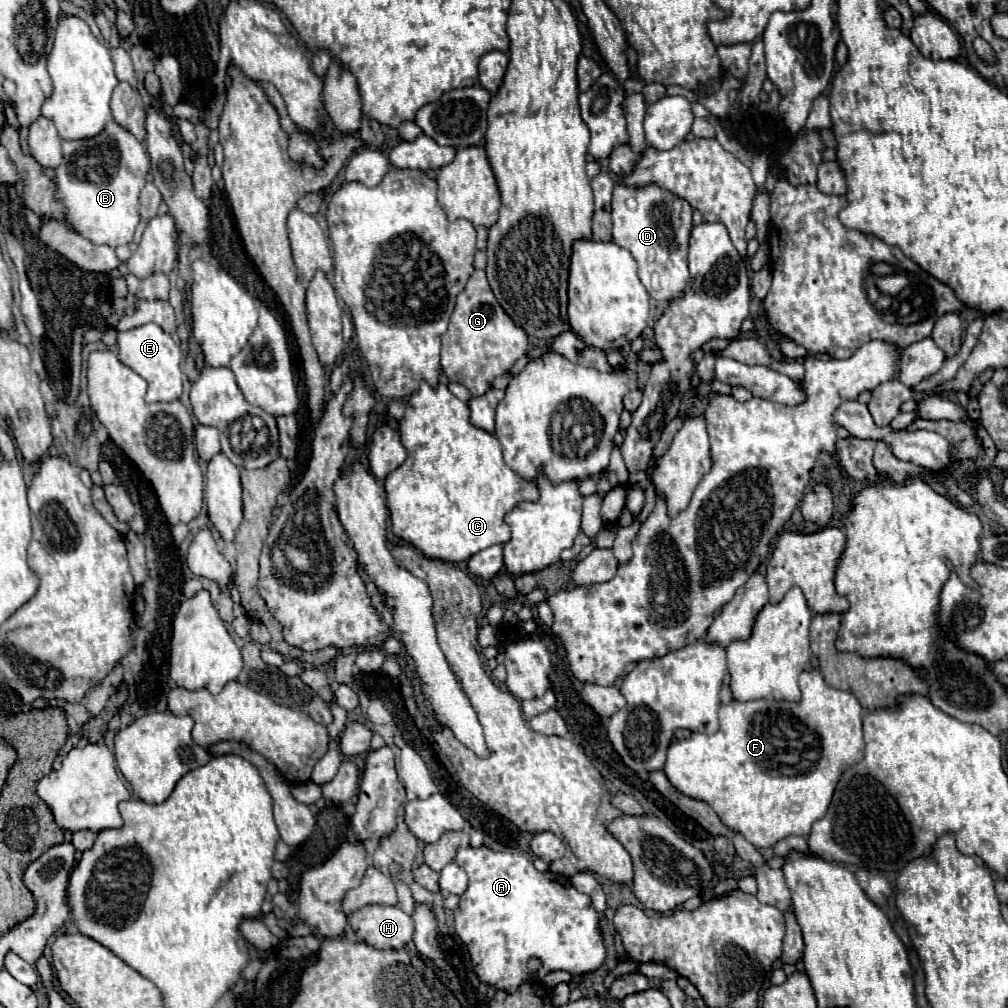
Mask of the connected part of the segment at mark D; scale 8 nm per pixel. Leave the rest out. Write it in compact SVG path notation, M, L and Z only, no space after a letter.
M615 186L613 192L613 242L631 252L637 262L637 276L651 298L669 302L685 292L689 282L687 242L691 234L693 208L687 200L673 196L657 186L627 188Z

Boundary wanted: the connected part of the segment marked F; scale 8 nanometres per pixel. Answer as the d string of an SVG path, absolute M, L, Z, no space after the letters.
M819 670L803 672L799 678L801 702L771 700L733 700L719 708L719 730L715 734L691 734L687 740L673 742L667 752L665 774L669 782L685 796L707 802L719 820L743 834L755 848L771 848L779 840L797 834L809 836L813 822L825 816L841 774L863 758L861 704L851 692L835 690L825 684Z

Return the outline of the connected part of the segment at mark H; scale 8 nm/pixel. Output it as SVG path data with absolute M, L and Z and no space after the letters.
M365 906L349 916L349 924L359 940L377 950L399 950L411 942L415 932L413 918L397 906Z

